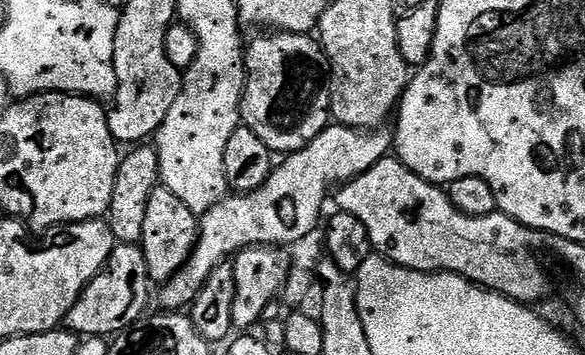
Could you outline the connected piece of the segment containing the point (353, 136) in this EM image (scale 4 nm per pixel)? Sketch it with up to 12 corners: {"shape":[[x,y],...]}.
{"shape":[[325,126],[247,194],[201,215],[192,256],[157,291],[182,312],[220,263],[290,248],[335,188],[394,146]]}

